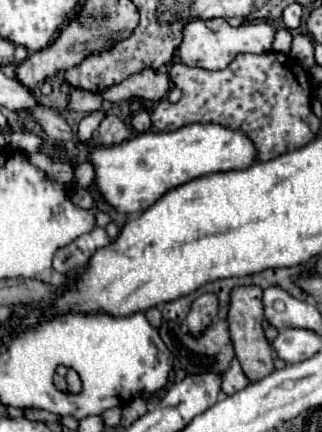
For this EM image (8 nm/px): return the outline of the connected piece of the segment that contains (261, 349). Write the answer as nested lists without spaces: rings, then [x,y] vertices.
[[[255,285],[251,287],[235,287],[231,293],[231,305],[229,305],[229,331],[231,331],[231,341],[235,347],[235,355],[243,367],[243,373],[247,375],[249,383],[257,383],[259,379],[267,377],[273,371],[273,351],[271,345],[267,343],[263,335],[263,303],[261,303],[263,291]]]

